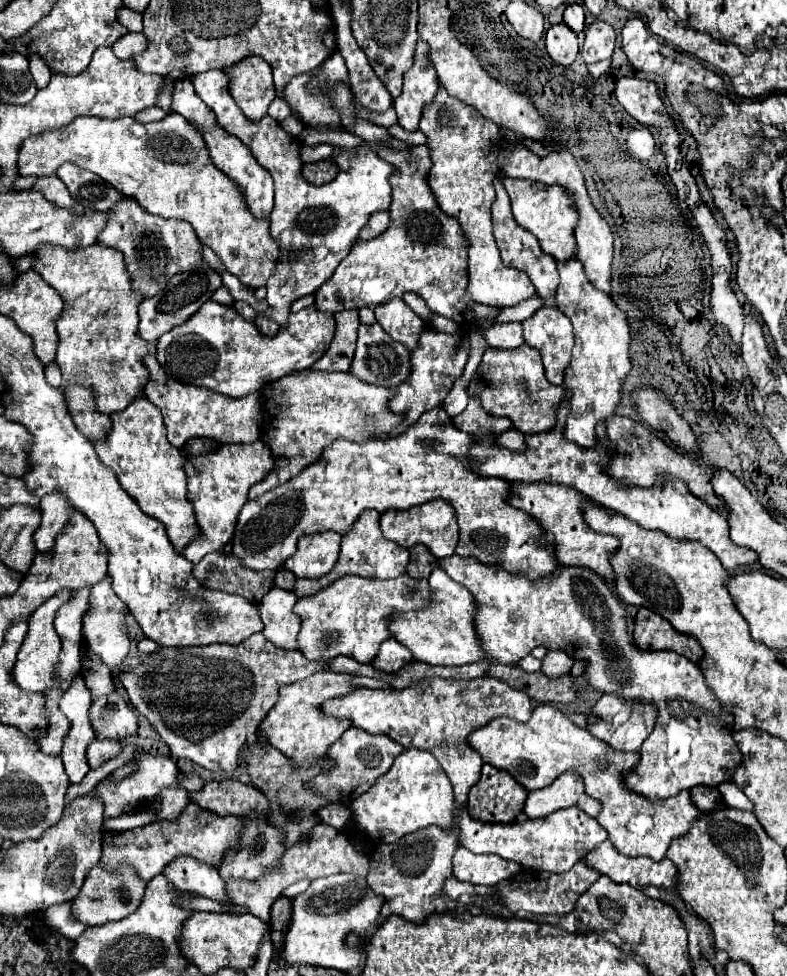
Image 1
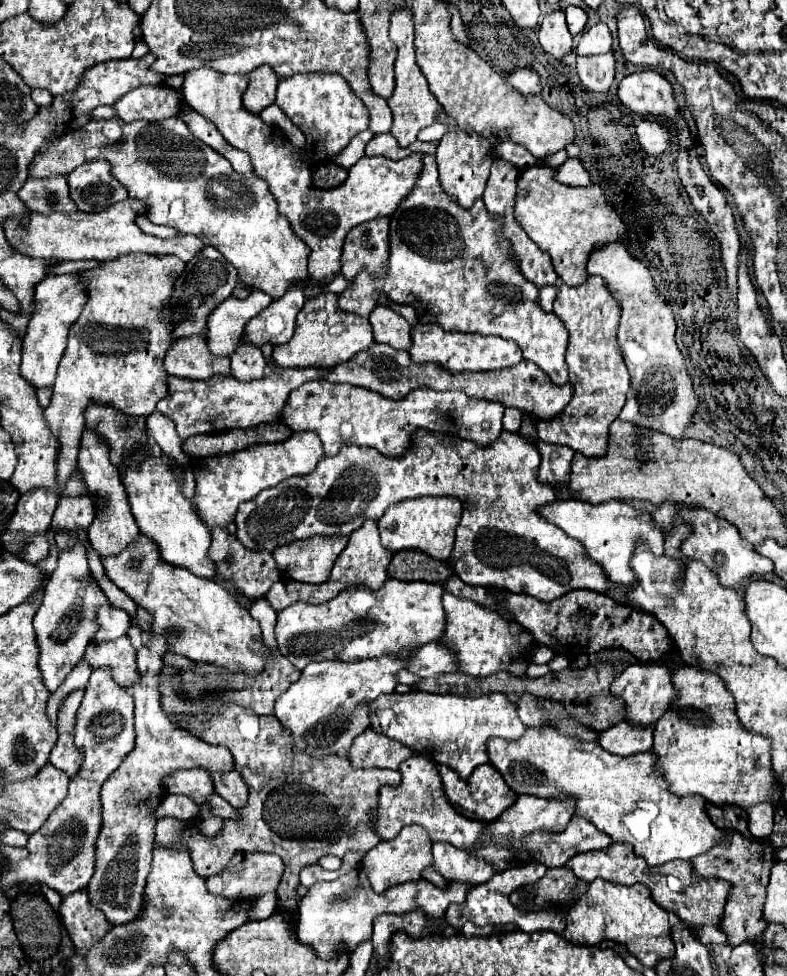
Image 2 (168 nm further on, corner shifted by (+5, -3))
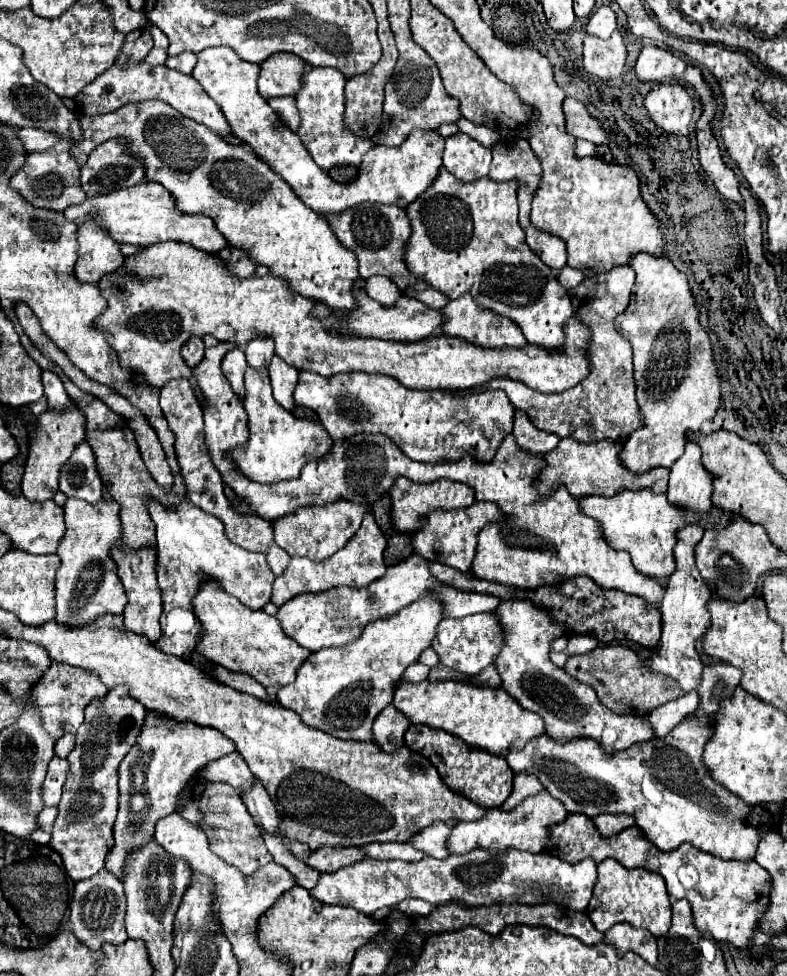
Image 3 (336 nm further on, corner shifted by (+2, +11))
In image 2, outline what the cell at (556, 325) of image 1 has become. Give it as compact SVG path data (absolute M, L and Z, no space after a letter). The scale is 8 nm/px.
M425 155L423 173L413 193L407 199L403 199L399 209L391 215L389 273L383 279L373 279L367 273L359 273L357 279L351 283L351 287L339 295L339 307L343 311L369 317L371 309L377 305L377 297L387 295L395 303L413 305L419 323L437 323L447 331L499 335L503 339L511 339L519 345L523 359L533 361L541 371L545 371L551 377L555 385L567 383L569 375L565 367L565 351L567 351L565 325L557 319L557 315L541 311L541 305L537 303L539 287L521 277L519 263L515 261L511 243L501 233L503 221L487 211L483 199L477 199L471 209L463 209L443 191L437 177L439 175L435 155Z

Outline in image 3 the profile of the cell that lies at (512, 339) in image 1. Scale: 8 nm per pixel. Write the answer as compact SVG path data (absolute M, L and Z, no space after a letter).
M458 297L456 301L450 301L446 307L442 307L440 313L444 315L444 323L440 325L440 331L444 335L460 337L476 347L482 347L482 349L504 349L504 347L520 349L526 345L524 335L520 333L520 329L516 329L516 325L512 325L512 321L508 321L508 317L496 317L496 313L488 313L488 309L480 309L472 301L472 297Z

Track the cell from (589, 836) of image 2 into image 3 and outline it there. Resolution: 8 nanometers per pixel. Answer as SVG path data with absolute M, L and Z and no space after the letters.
M600 813L592 821L594 821L594 827L598 829L598 833L602 837L612 837L612 835L624 831L626 827L634 825L634 817L628 817L628 815L610 815L610 813Z

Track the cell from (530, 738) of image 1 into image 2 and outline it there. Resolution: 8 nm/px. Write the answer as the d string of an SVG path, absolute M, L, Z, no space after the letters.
M527 727L525 735L517 741L505 741L505 739L491 739L489 741L489 759L491 765L503 775L505 783L517 793L517 795L535 795L543 799L575 799L575 815L591 821L597 829L611 835L615 841L631 843L635 853L645 857L651 865L663 865L673 859L693 859L697 855L709 853L711 847L715 847L719 841L725 841L725 833L719 831L707 811L707 799L701 797L679 797L669 791L669 783L661 779L661 771L657 771L657 755L655 751L635 753L629 757L619 757L607 753L601 745L579 741L569 735L561 735L561 731L553 727L541 727L533 729Z

